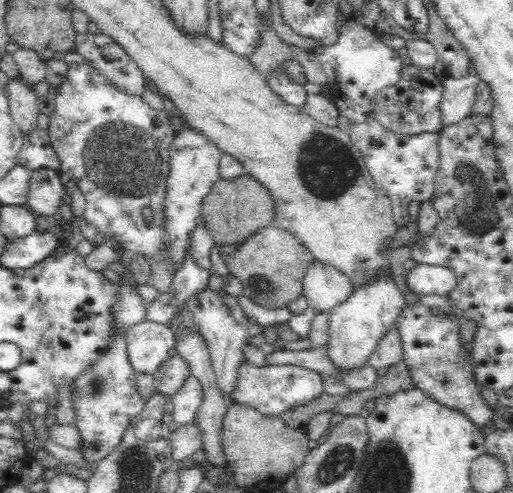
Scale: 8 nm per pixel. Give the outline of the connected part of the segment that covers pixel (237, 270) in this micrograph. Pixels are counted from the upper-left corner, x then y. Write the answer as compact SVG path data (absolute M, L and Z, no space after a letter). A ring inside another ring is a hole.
M274 224L267 225L246 238L238 247L227 257L223 257L229 273L237 277L244 286L243 297L249 297L256 303L274 309L274 307L287 307L300 294L303 293L303 277L306 270L316 263L315 257L297 239L285 229L279 228Z

